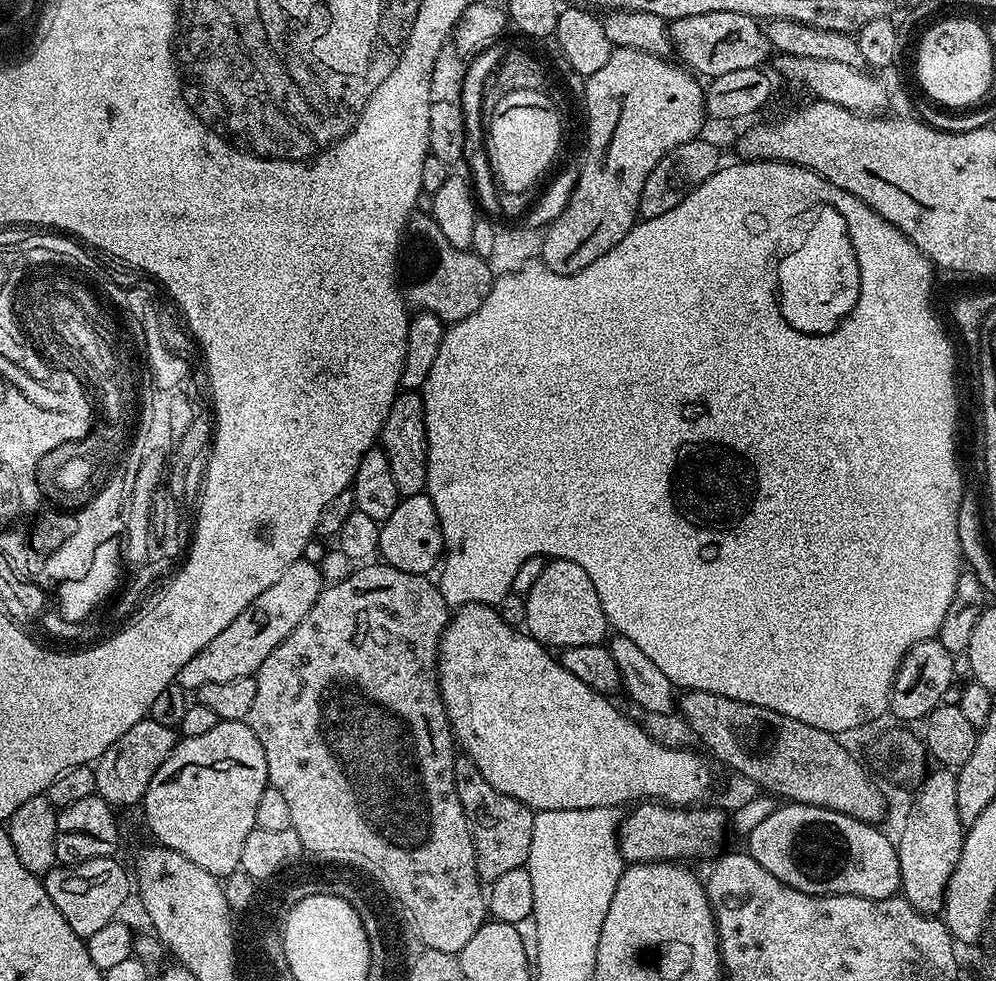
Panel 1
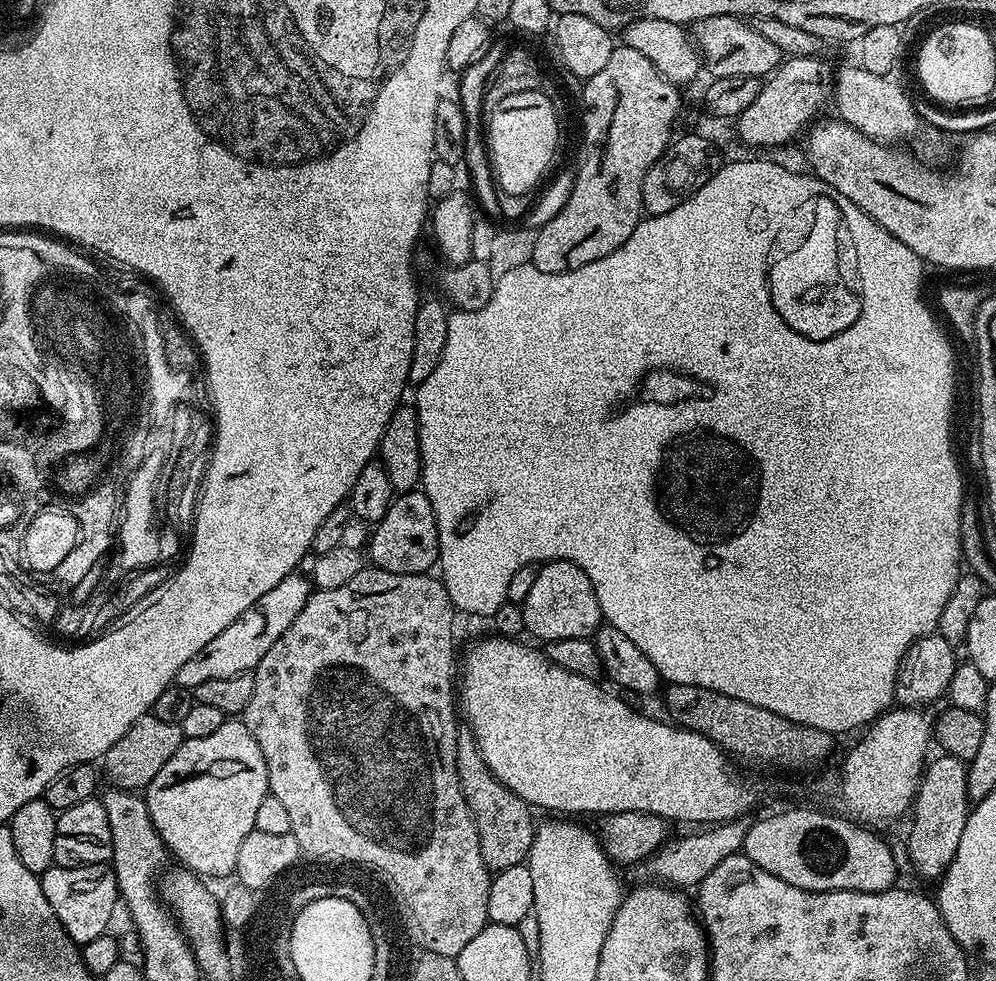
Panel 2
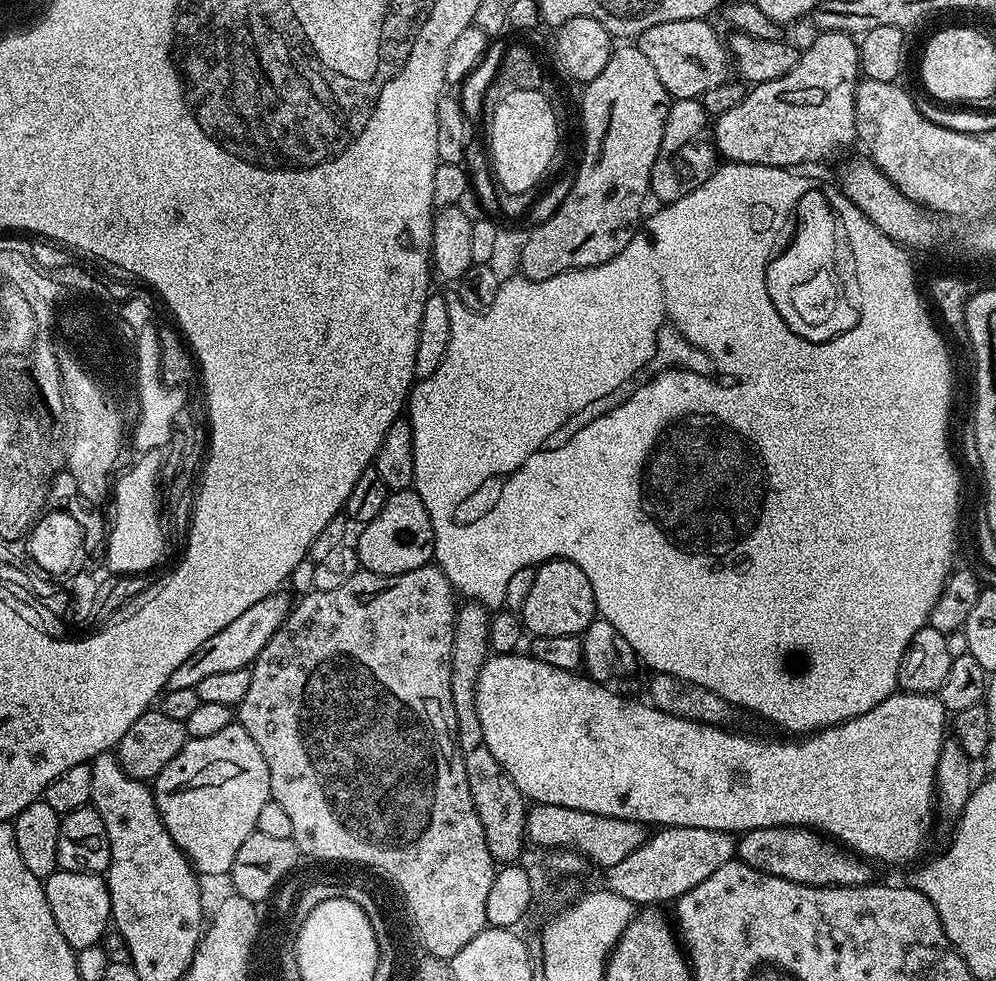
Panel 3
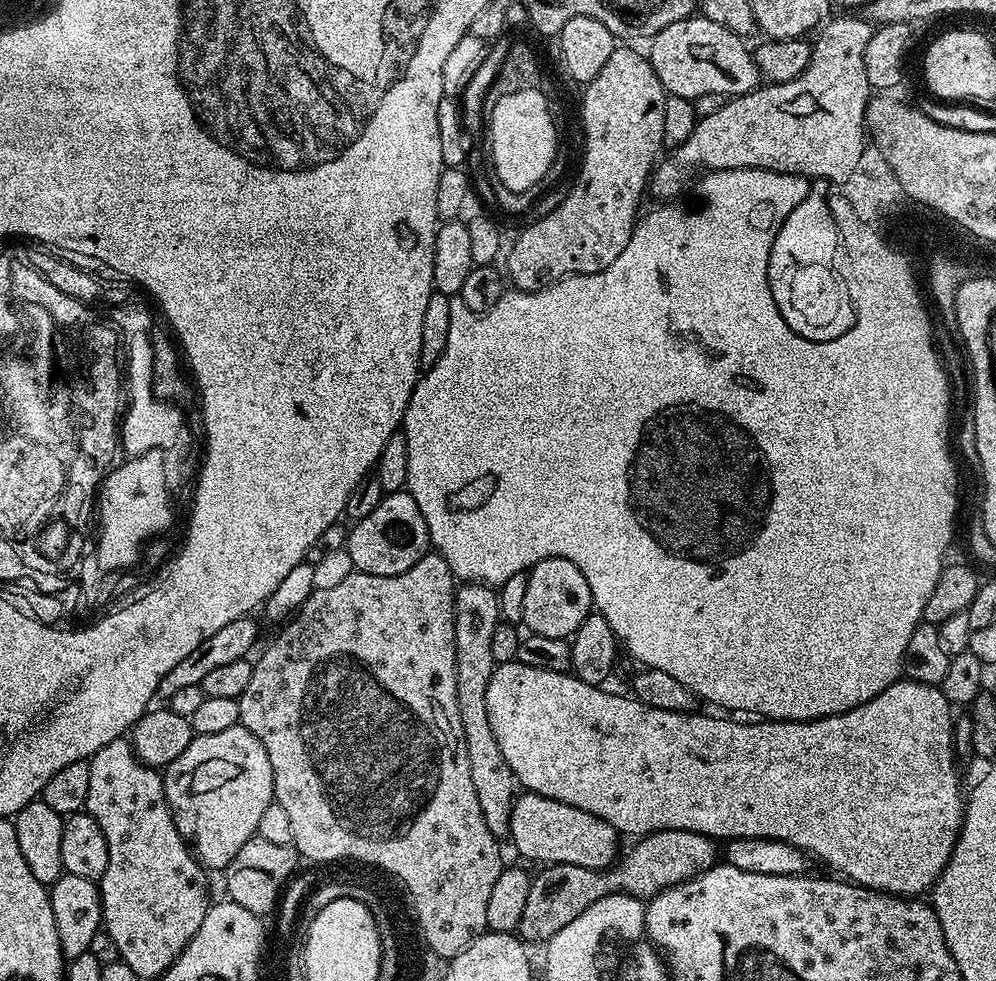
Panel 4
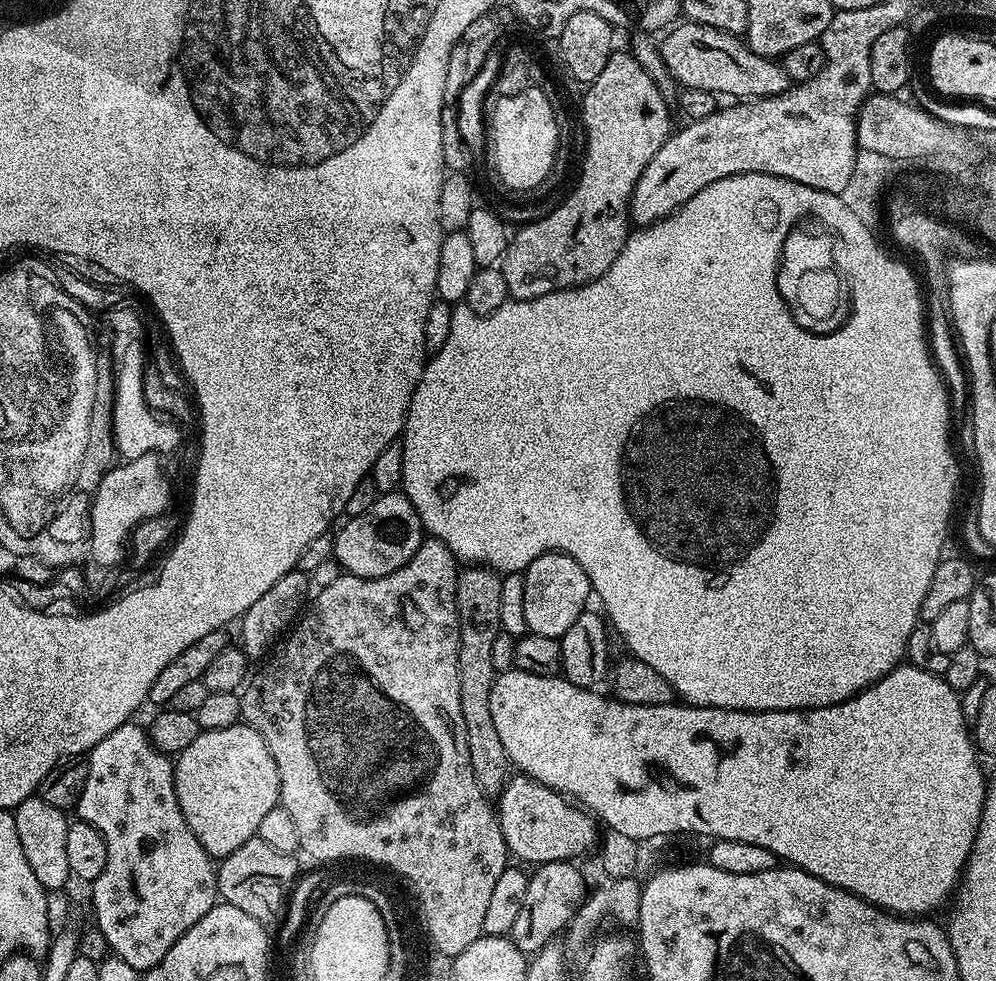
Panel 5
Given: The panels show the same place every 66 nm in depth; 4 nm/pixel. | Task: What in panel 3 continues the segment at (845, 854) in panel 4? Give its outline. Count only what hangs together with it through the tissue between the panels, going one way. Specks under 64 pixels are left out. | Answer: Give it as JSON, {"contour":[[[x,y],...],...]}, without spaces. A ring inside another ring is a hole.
{"contour":[[[516,652],[502,653],[500,655],[489,655],[488,661],[482,666],[482,670],[478,674],[478,686],[476,687],[476,705],[478,706],[478,718],[482,721],[482,734],[486,737],[486,746],[490,746],[490,754],[494,754],[494,758],[498,758],[498,762],[502,766],[502,770],[506,770],[506,774],[514,782],[514,786],[518,786],[518,790],[529,801],[538,804],[553,804],[554,806],[570,806],[570,810],[586,810],[590,814],[602,814],[603,816],[613,816],[614,818],[622,818],[623,820],[633,820],[645,826],[663,826],[665,828],[681,828],[682,826],[698,826],[706,830],[722,830],[723,832],[731,832],[733,834],[743,834],[753,832],[759,828],[808,828],[823,833],[832,840],[839,842],[848,851],[863,857],[869,862],[880,864],[912,864],[915,865],[916,859],[920,856],[920,851],[924,848],[924,843],[928,840],[928,831],[932,828],[932,812],[934,816],[934,797],[937,795],[936,786],[936,767],[940,761],[940,748],[946,739],[944,733],[944,719],[946,713],[939,695],[929,694],[927,692],[906,692],[897,691],[895,694],[887,696],[882,702],[878,702],[878,706],[874,706],[874,710],[866,710],[866,714],[862,714],[858,718],[848,720],[844,724],[835,724],[829,728],[821,728],[813,731],[811,734],[805,735],[803,738],[784,738],[788,740],[755,740],[752,736],[743,736],[740,732],[727,732],[729,729],[724,726],[714,724],[703,724],[702,722],[690,722],[686,718],[674,718],[674,714],[666,714],[662,710],[652,707],[651,704],[640,700],[627,700],[624,696],[619,696],[616,692],[611,692],[607,683],[589,678],[587,675],[581,674],[579,671],[567,672],[566,670],[558,670],[555,666],[546,666],[546,662],[538,662],[538,658],[534,658],[530,654],[520,656]]]}

